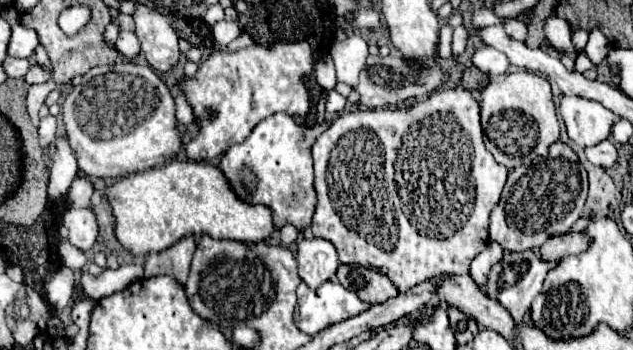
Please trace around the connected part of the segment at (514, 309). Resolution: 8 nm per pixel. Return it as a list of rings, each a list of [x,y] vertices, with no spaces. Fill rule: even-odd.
[[[524,250],[524,252],[508,252],[504,256],[504,260],[500,260],[498,264],[492,266],[486,284],[482,286],[482,290],[486,292],[486,296],[494,298],[500,306],[504,306],[512,318],[520,324],[522,316],[530,310],[530,304],[534,300],[534,296],[542,290],[542,282],[548,274],[550,268],[554,268],[556,262],[542,262],[534,250]],[[512,264],[520,264],[524,266],[524,272],[520,276],[520,280],[514,286],[508,288],[498,288],[500,284],[500,272],[504,266],[512,266]]]

